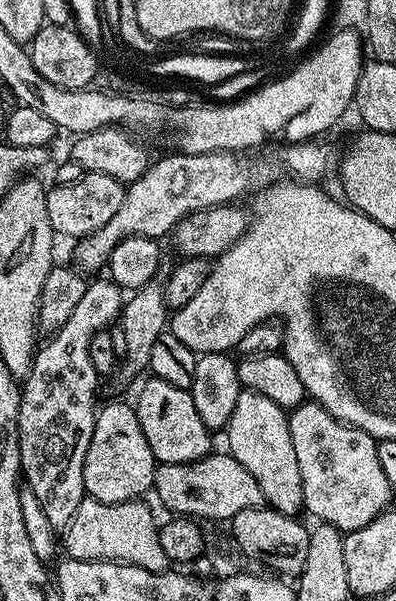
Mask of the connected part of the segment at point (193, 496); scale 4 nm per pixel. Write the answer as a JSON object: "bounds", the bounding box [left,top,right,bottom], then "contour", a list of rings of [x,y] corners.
{"bounds":[151,452,263,523],"contour":[[[210,452],[194,462],[162,462],[154,469],[151,490],[170,510],[170,515],[198,520],[210,518],[213,522],[228,523],[235,512],[255,508],[263,502],[255,476],[251,476],[251,472],[247,472],[247,468],[228,452]]]}

